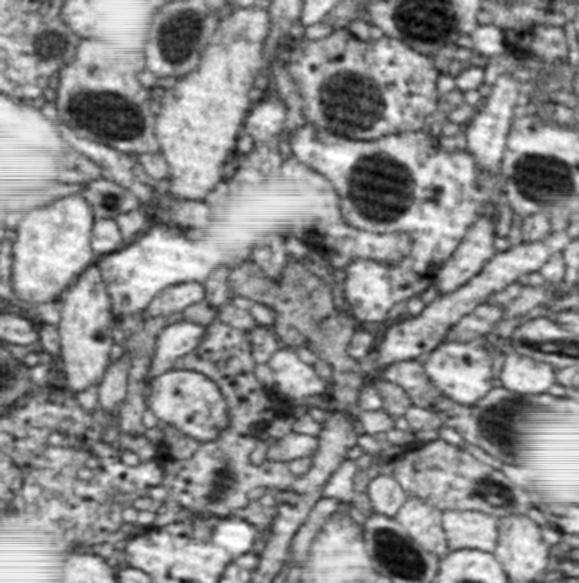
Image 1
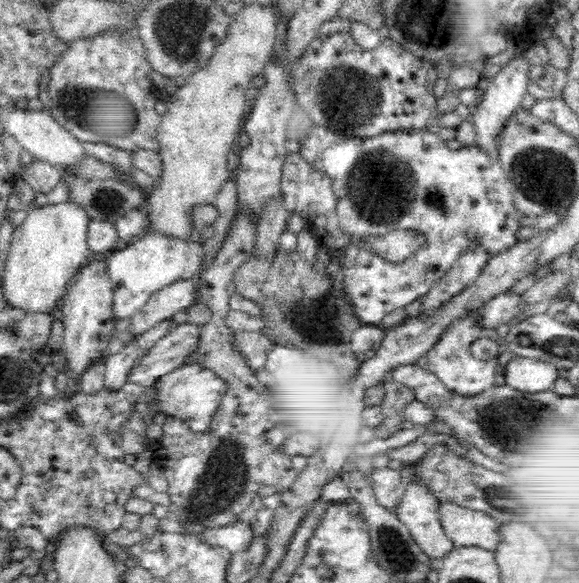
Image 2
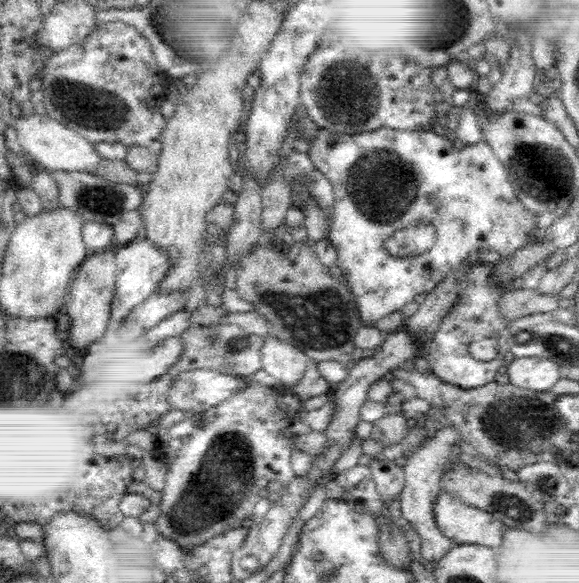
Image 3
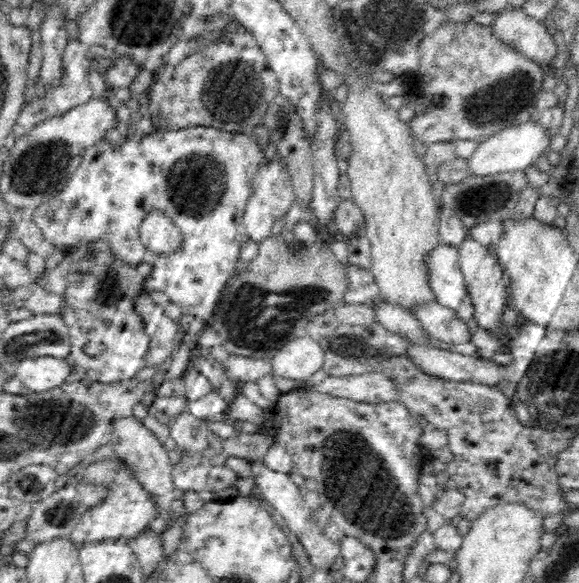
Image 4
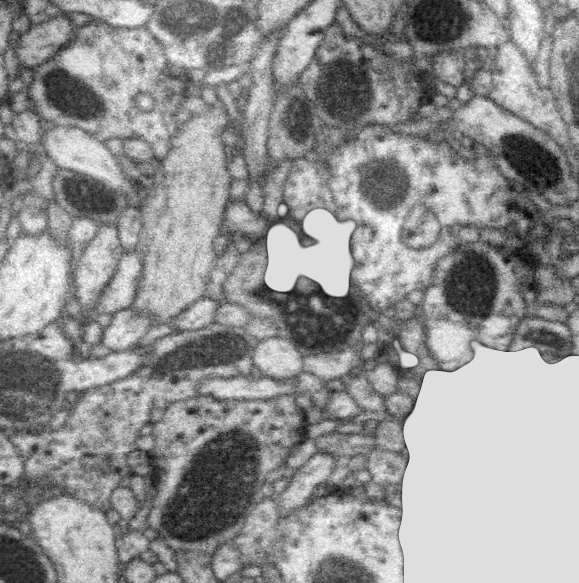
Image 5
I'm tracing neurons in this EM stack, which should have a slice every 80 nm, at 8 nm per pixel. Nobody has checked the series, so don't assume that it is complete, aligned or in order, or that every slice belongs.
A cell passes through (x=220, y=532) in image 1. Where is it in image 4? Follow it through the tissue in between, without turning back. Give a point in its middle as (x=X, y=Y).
(x=357, y=562)

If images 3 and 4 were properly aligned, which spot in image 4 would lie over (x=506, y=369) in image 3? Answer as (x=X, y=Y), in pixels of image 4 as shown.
(x=72, y=369)

